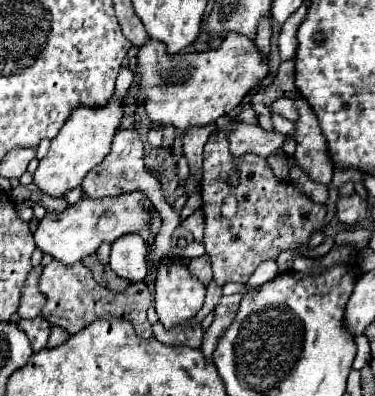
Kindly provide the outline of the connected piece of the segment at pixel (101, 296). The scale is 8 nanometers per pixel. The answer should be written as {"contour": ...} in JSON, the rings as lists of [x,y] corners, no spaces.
{"contour":[[[52,260],[42,270],[38,286],[46,296],[46,306],[42,308],[40,318],[44,318],[50,326],[60,326],[70,334],[78,334],[82,328],[100,318],[124,318],[136,328],[140,338],[152,338],[152,324],[146,318],[146,310],[152,304],[152,294],[144,282],[128,284],[124,292],[110,292],[94,280],[92,272],[82,262],[66,266],[58,260]]]}

